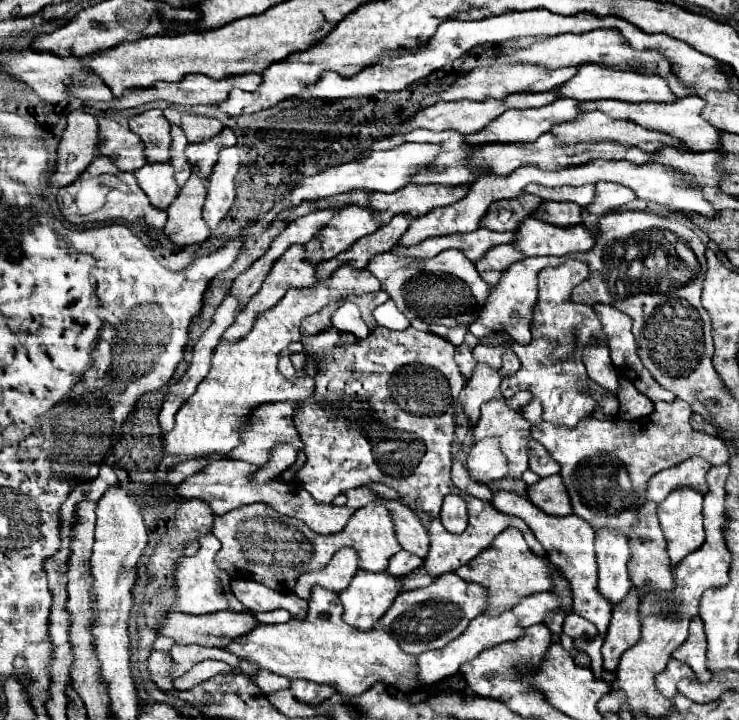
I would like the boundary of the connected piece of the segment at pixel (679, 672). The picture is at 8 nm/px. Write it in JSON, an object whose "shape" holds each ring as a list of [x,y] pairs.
{"shape":[[[672,659],[670,665],[666,665],[666,669],[658,675],[658,689],[662,689],[662,693],[672,699],[678,693],[676,685],[682,679],[690,679],[690,667],[688,665],[682,665],[676,659]]]}

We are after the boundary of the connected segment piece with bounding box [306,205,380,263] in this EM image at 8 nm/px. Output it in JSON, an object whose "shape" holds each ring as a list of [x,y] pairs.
{"shape":[[[342,207],[330,225],[326,225],[326,229],[322,229],[322,233],[318,233],[318,237],[306,245],[306,253],[310,253],[310,261],[314,263],[328,261],[346,251],[360,237],[374,233],[378,227],[376,211],[370,207]]]}

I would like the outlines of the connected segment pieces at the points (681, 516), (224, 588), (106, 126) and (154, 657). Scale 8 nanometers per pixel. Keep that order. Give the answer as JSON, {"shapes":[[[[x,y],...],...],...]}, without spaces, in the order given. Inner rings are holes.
{"shapes":[[[[694,487],[674,489],[660,505],[658,519],[668,543],[672,565],[690,555],[704,541],[702,493]]],[[[204,535],[200,539],[200,551],[194,557],[176,559],[176,569],[172,577],[176,601],[170,607],[166,607],[166,611],[180,611],[180,613],[190,613],[190,615],[210,615],[218,611],[234,611],[234,613],[248,611],[234,597],[230,589],[230,575],[216,567],[214,563],[216,551],[218,551],[218,539],[214,535]]],[[[98,117],[100,125],[100,153],[114,159],[118,169],[124,171],[136,171],[144,167],[146,155],[144,155],[144,143],[140,137],[136,137],[134,131],[120,125],[118,121],[110,117]]],[[[152,651],[150,657],[148,657],[146,669],[148,669],[148,673],[150,673],[150,679],[152,679],[160,689],[164,689],[166,683],[170,683],[170,679],[168,679],[168,669],[170,669],[170,665],[172,665],[172,661],[166,659],[162,653]]]]}

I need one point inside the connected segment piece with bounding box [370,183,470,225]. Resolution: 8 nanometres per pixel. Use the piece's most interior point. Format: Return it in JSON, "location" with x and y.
{"location":[416,200]}

